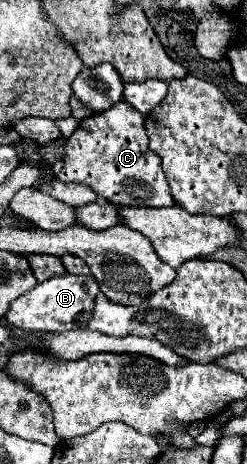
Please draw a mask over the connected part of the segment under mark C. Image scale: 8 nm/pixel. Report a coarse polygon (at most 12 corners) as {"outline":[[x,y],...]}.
{"outline":[[144,115],[78,123],[60,181],[122,207],[174,207]]}

